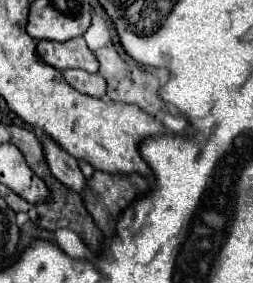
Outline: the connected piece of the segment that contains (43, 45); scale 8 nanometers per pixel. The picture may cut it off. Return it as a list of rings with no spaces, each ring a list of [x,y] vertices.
[[[75,38],[67,42],[53,42],[53,40],[41,40],[37,44],[39,56],[51,64],[57,70],[69,70],[69,68],[81,68],[87,72],[99,70],[99,60],[89,50],[85,38]]]

